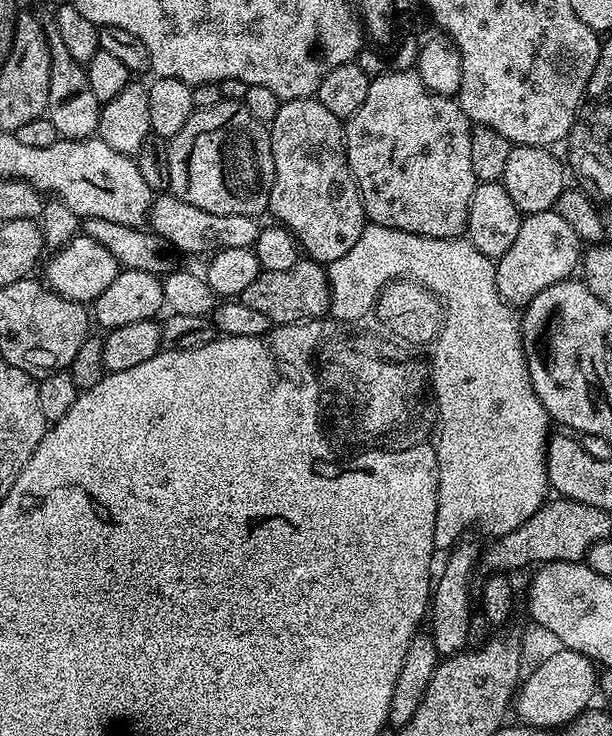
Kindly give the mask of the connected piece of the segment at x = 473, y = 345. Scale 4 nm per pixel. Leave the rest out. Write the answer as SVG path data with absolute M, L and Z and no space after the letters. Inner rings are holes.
M368 222L365 223L358 242L354 242L354 246L350 246L350 250L346 250L342 258L327 265L326 271L328 284L332 288L331 318L316 320L316 328L320 328L320 332L316 332L316 344L312 344L312 352L308 352L308 368L312 368L312 376L308 376L308 428L312 428L312 452L316 452L316 456L324 456L324 460L332 460L332 464L356 464L356 460L364 460L364 456L404 456L404 452L416 452L416 448L428 448L428 452L436 452L438 510L434 542L440 550L451 549L467 533L464 532L467 528L481 528L486 535L492 536L488 538L499 538L526 523L545 504L550 492L550 417L530 382L528 363L524 357L524 340L520 336L521 317L517 309L501 300L496 289L496 266L493 257L482 254L467 238L430 238ZM333 318L353 320L360 328L355 328L352 324L339 324ZM416 356L425 356L428 359L428 372ZM432 408L440 408L440 437L437 440L432 438L432 423L436 420Z

